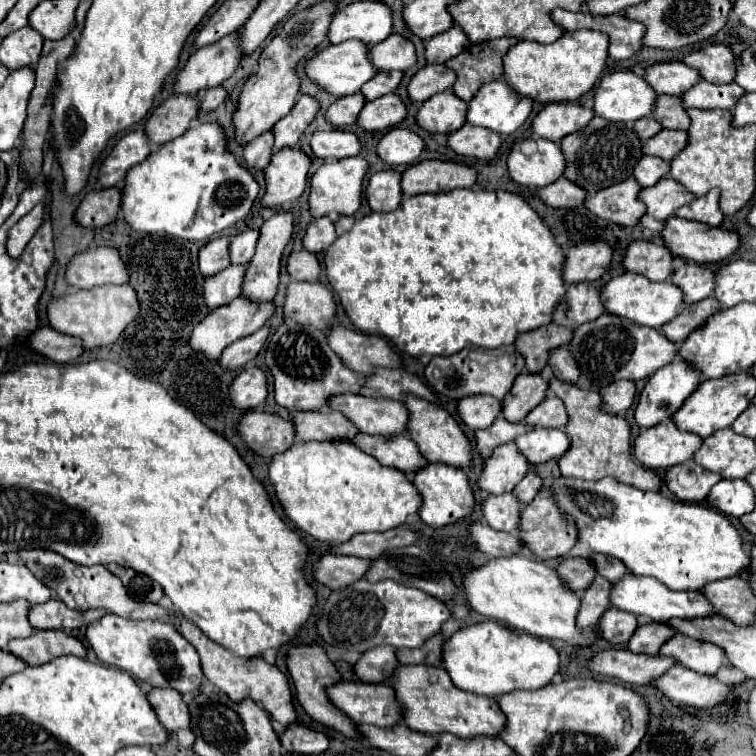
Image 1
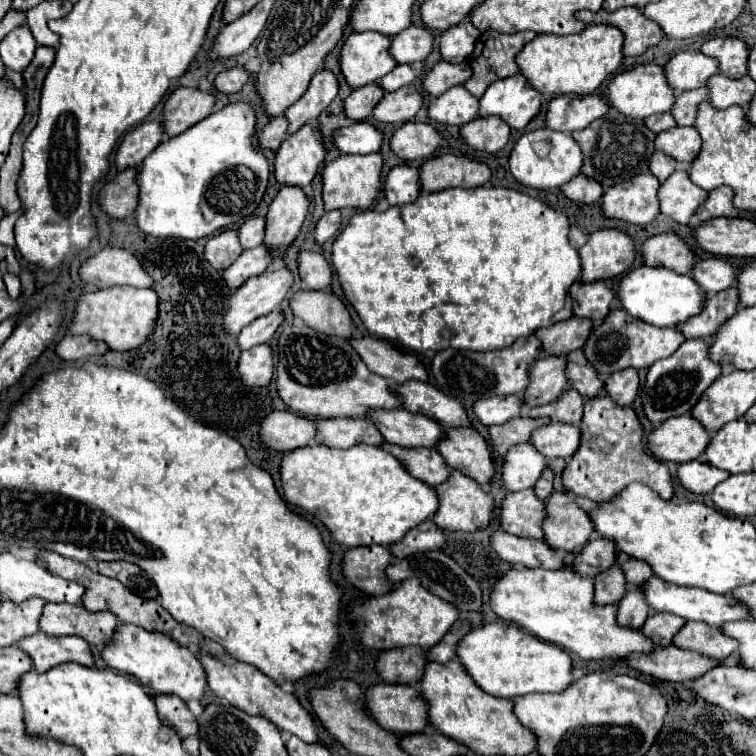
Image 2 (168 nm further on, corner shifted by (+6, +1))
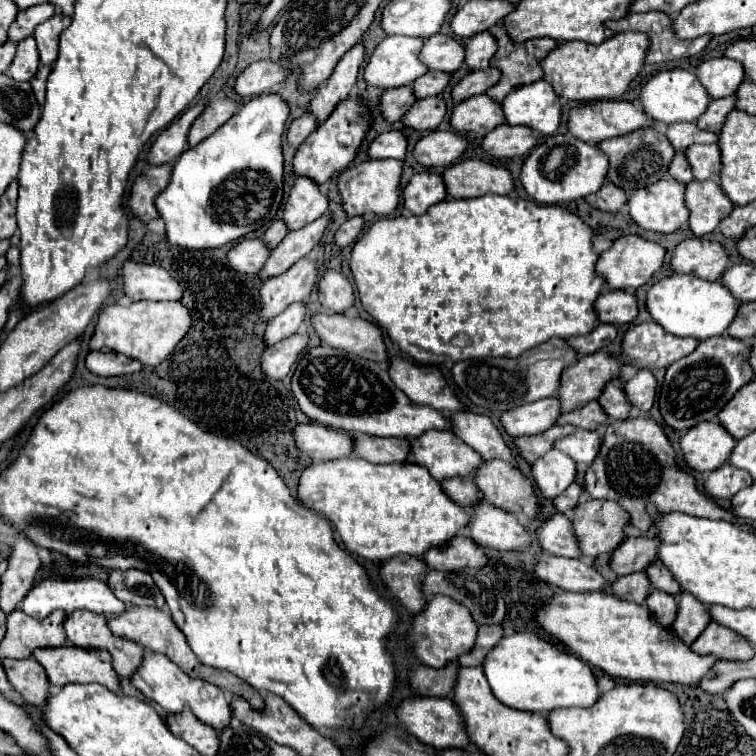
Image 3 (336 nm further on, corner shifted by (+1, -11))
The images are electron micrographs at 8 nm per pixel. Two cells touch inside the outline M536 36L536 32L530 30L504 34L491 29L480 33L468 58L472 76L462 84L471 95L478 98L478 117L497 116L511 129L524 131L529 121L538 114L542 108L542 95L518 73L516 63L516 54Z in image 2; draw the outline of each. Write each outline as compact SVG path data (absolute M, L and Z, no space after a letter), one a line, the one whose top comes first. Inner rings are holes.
M491 29L487 30L487 32L480 33L479 38L476 40L475 48L468 58L469 66L472 69L472 76L470 76L462 86L466 88L471 95L479 99L480 96L484 95L485 89L487 89L491 83L517 74L516 54L525 47L525 44L533 40L536 36L538 36L536 32L530 30L504 34Z
M520 73L491 83L478 99L478 117L497 116L511 129L524 131L542 108L542 95Z

